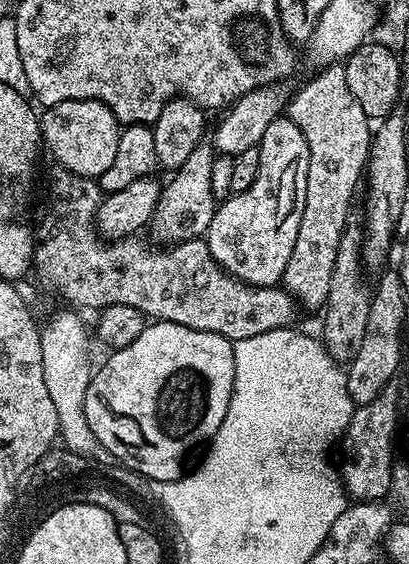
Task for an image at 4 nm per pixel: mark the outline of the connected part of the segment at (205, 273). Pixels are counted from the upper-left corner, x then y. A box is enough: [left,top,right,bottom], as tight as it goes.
[34,171,298,343]

